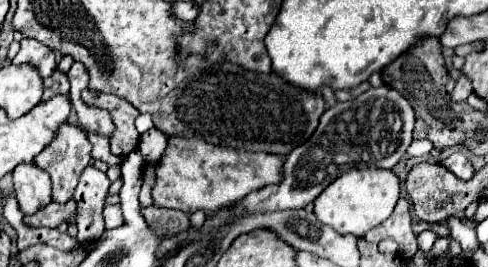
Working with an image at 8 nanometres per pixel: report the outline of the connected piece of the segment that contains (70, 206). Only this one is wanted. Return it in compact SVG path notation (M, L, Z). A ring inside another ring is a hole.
M72 199L64 205L52 201L34 215L26 215L24 223L28 227L58 227L62 221L68 221L68 217L74 213L76 213L76 203L72 203Z

